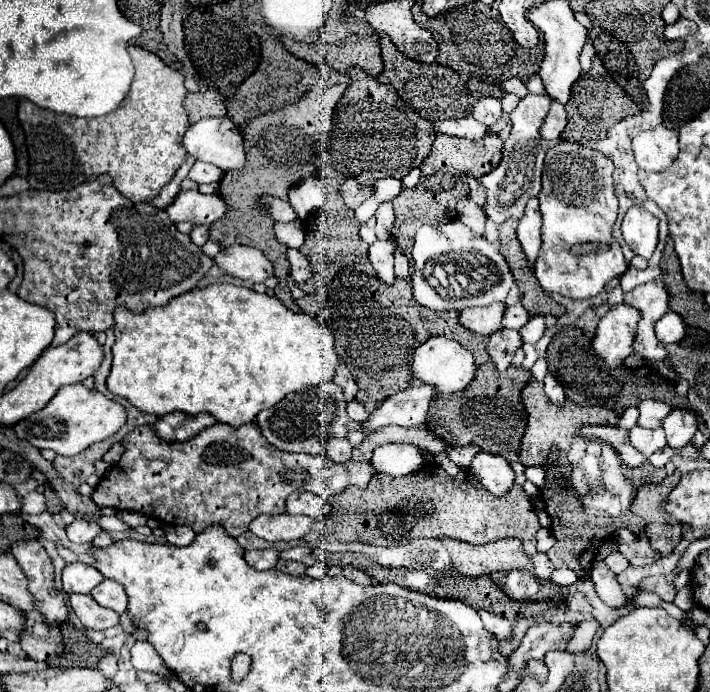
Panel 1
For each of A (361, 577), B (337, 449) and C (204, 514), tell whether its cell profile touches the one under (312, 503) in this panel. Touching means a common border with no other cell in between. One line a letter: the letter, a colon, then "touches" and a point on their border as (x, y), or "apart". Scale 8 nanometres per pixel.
A: apart
B: apart
C: touches (302, 491)

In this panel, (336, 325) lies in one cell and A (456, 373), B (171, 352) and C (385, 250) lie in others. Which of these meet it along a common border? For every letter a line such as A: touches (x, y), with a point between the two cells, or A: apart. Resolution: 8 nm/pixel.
A: touches (448, 338)
B: touches (334, 343)
C: touches (383, 282)

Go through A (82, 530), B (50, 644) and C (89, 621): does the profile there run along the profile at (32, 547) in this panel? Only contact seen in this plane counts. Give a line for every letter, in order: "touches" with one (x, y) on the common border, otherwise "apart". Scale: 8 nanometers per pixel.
A: apart
B: touches (43, 619)
C: touches (68, 603)

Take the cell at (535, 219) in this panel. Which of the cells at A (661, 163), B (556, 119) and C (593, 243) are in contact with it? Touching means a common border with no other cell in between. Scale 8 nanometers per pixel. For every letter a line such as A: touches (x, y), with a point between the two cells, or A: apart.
A: apart
B: apart
C: touches (540, 231)

